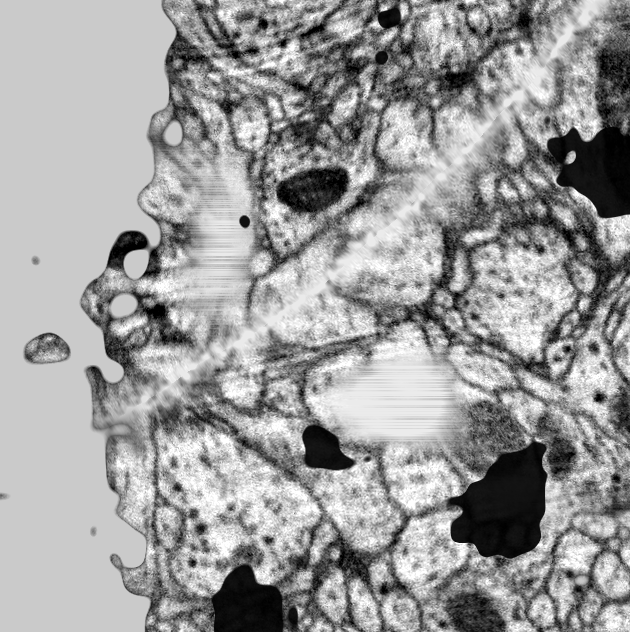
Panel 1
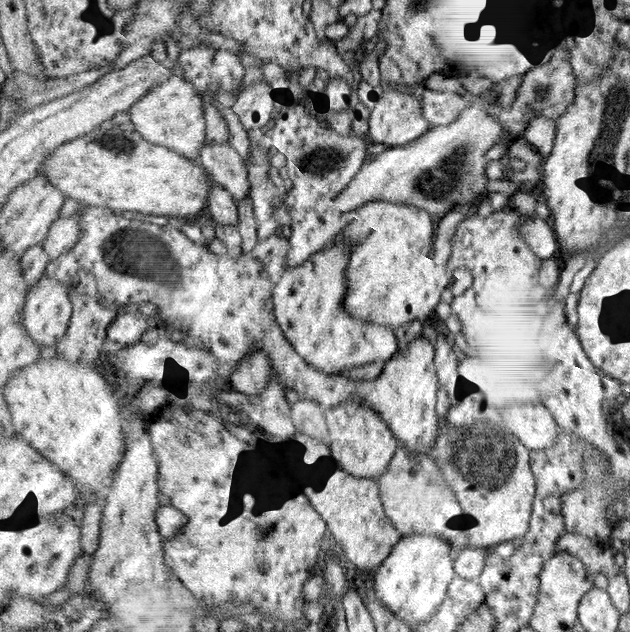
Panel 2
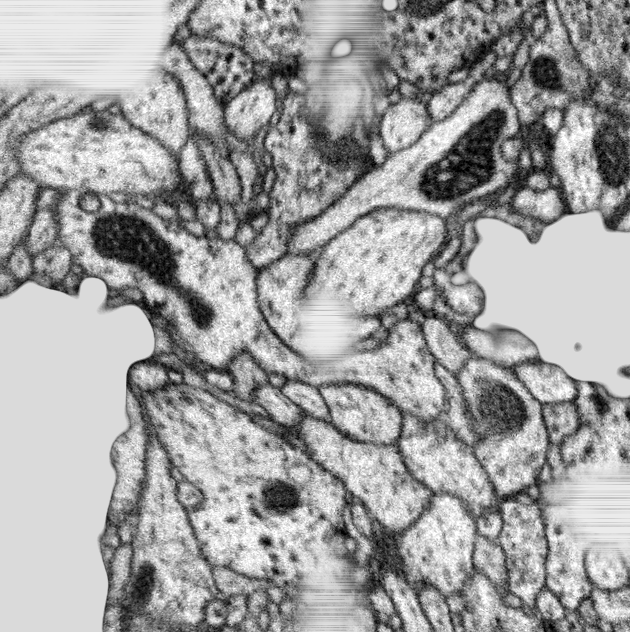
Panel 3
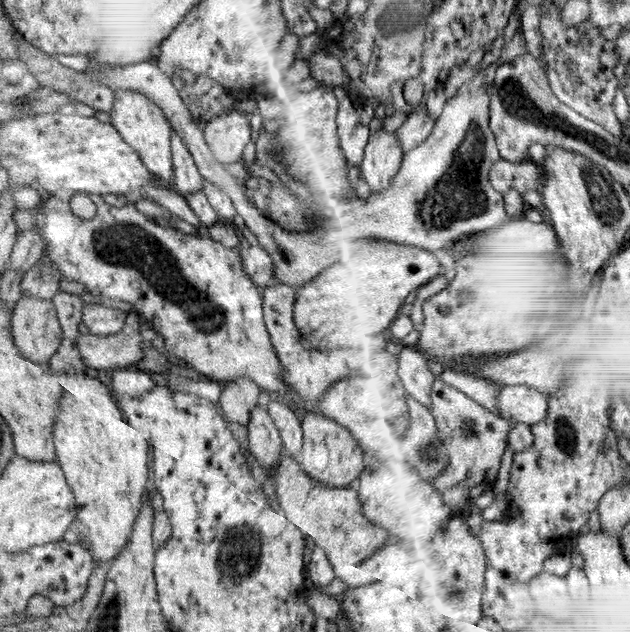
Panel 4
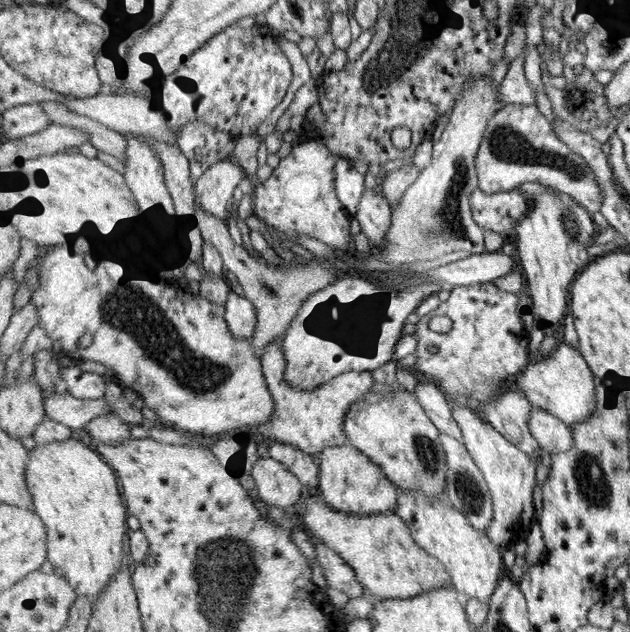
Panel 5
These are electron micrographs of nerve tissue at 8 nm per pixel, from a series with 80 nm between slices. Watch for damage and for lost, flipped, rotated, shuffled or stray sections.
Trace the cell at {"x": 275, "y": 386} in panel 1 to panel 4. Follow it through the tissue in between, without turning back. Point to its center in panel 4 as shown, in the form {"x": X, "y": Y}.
{"x": 289, "y": 421}

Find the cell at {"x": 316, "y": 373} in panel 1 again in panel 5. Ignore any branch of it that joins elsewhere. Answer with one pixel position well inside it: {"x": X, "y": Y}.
{"x": 351, "y": 481}

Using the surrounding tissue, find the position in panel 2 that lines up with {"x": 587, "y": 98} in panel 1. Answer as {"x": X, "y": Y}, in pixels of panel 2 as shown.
{"x": 588, "y": 98}

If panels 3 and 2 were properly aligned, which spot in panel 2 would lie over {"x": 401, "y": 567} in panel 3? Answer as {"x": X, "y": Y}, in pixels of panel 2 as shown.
{"x": 364, "y": 611}

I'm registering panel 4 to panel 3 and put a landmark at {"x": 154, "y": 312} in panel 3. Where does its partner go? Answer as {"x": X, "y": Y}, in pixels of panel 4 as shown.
{"x": 154, "y": 318}

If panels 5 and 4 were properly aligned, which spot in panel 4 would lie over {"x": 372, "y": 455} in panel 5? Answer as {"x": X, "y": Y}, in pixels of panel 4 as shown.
{"x": 351, "y": 439}

